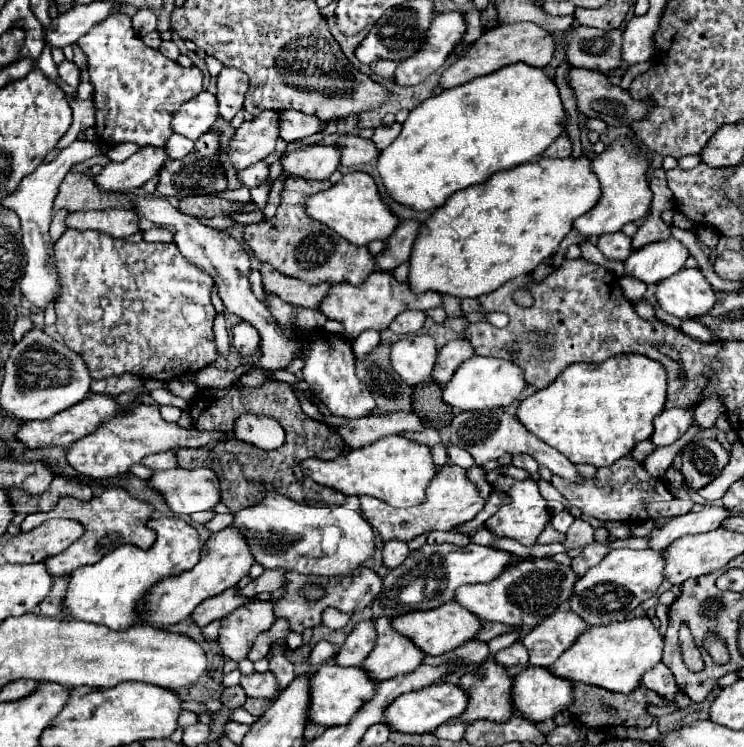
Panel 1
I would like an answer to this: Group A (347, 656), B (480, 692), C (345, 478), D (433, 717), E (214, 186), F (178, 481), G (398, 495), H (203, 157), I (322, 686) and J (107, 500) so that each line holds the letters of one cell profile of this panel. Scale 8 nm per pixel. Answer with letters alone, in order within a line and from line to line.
A
B
C G
D
E H
F
I
J

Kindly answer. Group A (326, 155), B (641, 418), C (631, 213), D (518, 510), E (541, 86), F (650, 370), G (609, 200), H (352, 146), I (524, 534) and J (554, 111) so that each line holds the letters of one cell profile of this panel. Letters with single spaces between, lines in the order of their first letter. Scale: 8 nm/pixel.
A
B F
C G
D I
E J
H

